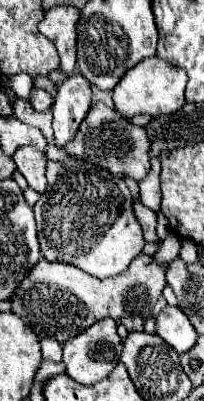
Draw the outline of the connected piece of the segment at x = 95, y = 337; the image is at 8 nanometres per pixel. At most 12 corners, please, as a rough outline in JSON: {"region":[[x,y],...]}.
{"region":[[117,323],[91,325],[63,345],[67,375],[95,385],[119,363]]}

